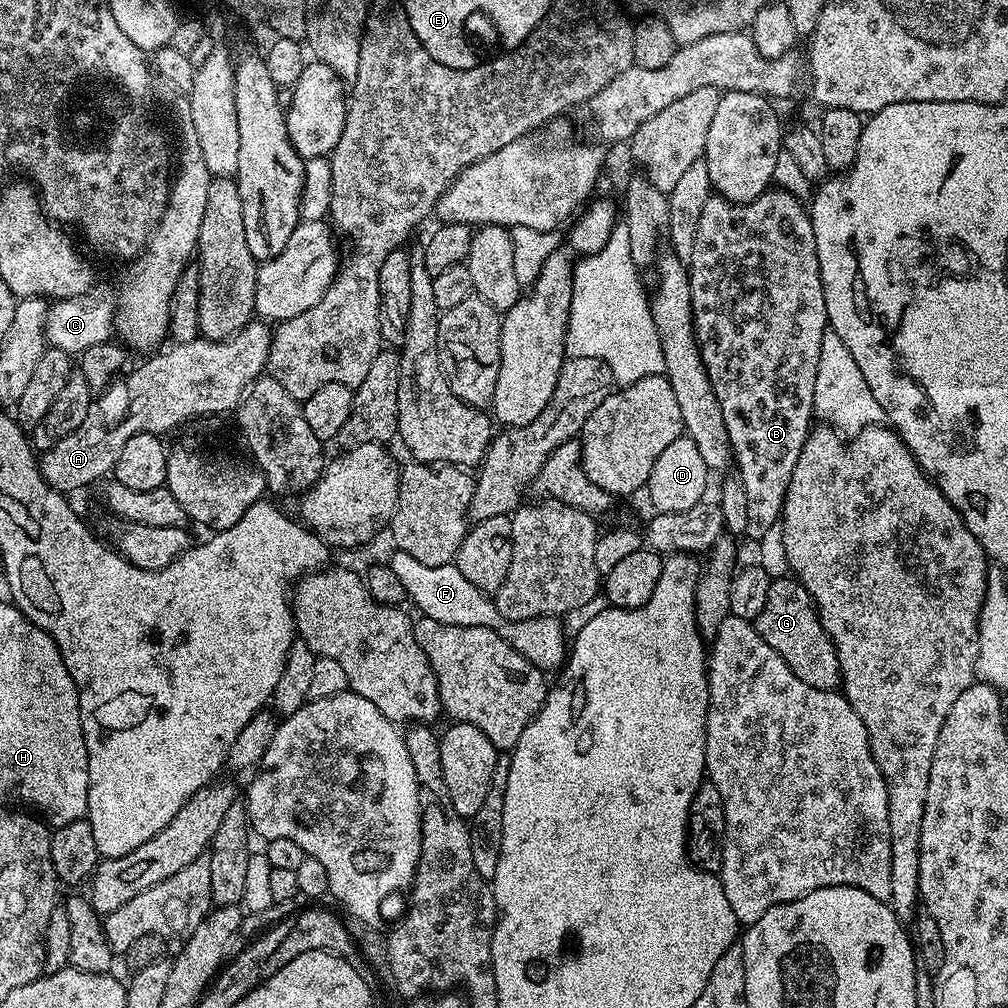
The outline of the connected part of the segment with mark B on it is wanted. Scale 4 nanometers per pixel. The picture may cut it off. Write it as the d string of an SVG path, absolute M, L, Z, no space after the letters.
M763 192L745 204L735 204L726 198L713 195L702 206L702 218L698 222L698 234L694 238L692 257L686 261L688 281L692 287L692 317L696 325L696 343L700 345L700 357L704 363L706 374L712 383L714 394L718 398L718 406L722 410L722 418L726 422L726 430L730 438L730 446L734 453L734 468L745 487L747 499L747 515L749 526L747 535L753 538L765 536L771 528L781 523L784 514L784 499L790 486L790 478L794 474L794 466L798 466L798 454L802 454L802 446L806 446L808 434L814 427L814 378L818 378L818 354L822 354L822 338L829 331L828 315L826 314L826 298L822 286L822 274L818 266L818 254L814 242L814 226L809 209L796 196L788 192Z

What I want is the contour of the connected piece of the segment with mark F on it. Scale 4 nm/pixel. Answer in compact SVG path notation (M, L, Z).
M399 550L393 551L392 560L390 559L390 567L394 570L394 574L398 577L398 582L402 582L402 586L406 590L408 600L416 603L417 613L420 616L429 616L438 622L446 622L450 626L478 626L479 628L496 629L496 620L502 619L503 615L498 610L495 599L489 593L478 590L478 586L474 586L474 582L469 582L462 570L456 568L455 563L443 564L442 566L426 566L426 562L418 562L418 558L406 554Z

